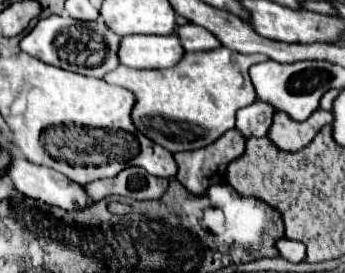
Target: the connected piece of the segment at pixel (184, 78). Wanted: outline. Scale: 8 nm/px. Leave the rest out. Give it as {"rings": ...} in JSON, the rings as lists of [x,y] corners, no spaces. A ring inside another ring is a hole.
{"rings":[[[220,46],[216,50],[206,50],[206,52],[186,52],[176,66],[164,70],[134,70],[128,66],[118,66],[116,70],[108,72],[104,80],[108,84],[122,86],[136,94],[138,102],[132,110],[132,120],[142,134],[146,134],[156,144],[168,148],[170,152],[182,152],[182,150],[204,148],[214,140],[218,140],[224,132],[234,128],[236,112],[256,100],[256,90],[250,82],[248,68],[252,64],[266,60],[268,58],[264,54],[240,54]]]}

